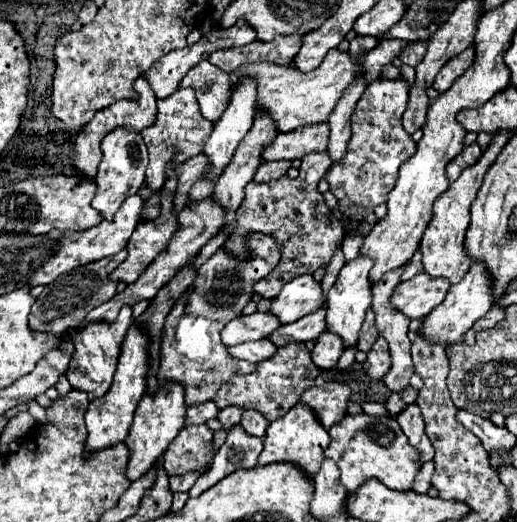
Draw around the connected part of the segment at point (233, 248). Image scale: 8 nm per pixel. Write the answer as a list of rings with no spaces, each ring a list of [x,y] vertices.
[[[316,152],[302,158],[300,176],[290,179],[282,176],[278,180],[258,184],[250,182],[246,188],[244,202],[236,212],[236,228],[224,242],[224,250],[236,258],[246,260],[250,256],[250,248],[246,238],[254,232],[272,236],[280,248],[280,264],[264,278],[258,280],[254,292],[262,298],[272,298],[280,292],[280,288],[302,274],[314,274],[318,268],[326,268],[328,260],[332,260],[334,252],[338,250],[340,242],[344,240],[344,230],[340,220],[330,220],[330,208],[324,204],[322,194],[316,190],[320,178],[324,178],[326,170],[330,168],[332,158],[328,152]]]

